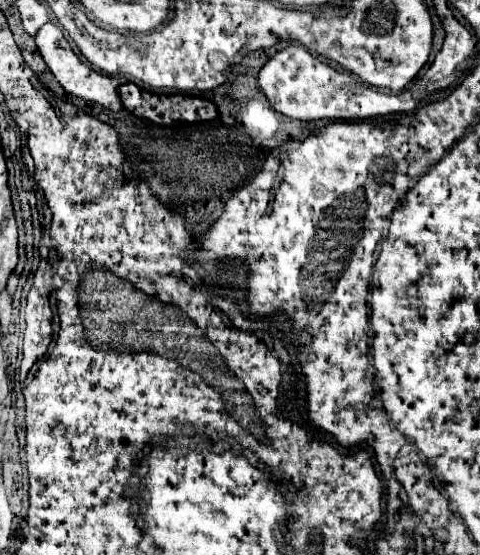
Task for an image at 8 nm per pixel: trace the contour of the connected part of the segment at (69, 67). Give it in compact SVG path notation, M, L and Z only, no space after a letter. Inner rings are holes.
M45 23L37 37L35 37L35 43L37 43L37 49L43 57L43 61L47 63L49 71L53 73L53 77L63 85L63 89L69 93L69 95L75 95L75 97L81 97L85 101L91 101L91 103L99 103L101 107L109 109L109 111L121 111L123 105L121 105L121 99L119 99L119 85L127 83L125 77L113 77L113 75L103 75L103 73L97 73L93 71L87 63L83 63L71 49L69 41L65 39L63 31L55 25L55 23Z

